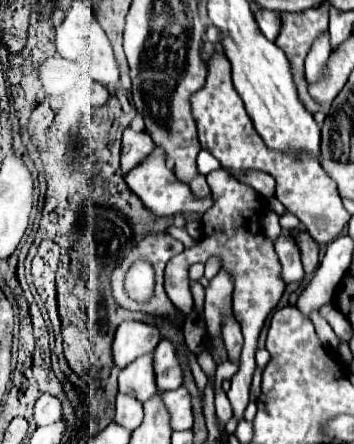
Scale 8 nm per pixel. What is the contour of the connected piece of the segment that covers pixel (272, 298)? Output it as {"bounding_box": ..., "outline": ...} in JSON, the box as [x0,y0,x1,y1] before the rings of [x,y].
{"bounding_box":[166,168,284,422],"outline":[[[224,168],[214,170],[206,176],[212,196],[214,196],[214,208],[210,208],[202,216],[202,240],[182,254],[174,256],[166,266],[166,294],[172,300],[172,304],[188,314],[194,307],[194,301],[190,290],[189,268],[196,262],[206,262],[212,254],[222,256],[224,268],[234,274],[234,294],[232,294],[232,308],[234,316],[242,326],[244,334],[244,348],[240,354],[240,370],[232,376],[232,388],[228,390],[228,400],[234,410],[234,418],[240,422],[244,420],[244,410],[248,406],[248,394],[250,394],[250,382],[252,374],[256,372],[254,352],[256,342],[260,336],[260,330],[264,326],[266,316],[276,308],[282,292],[284,282],[280,278],[280,264],[274,252],[274,244],[270,238],[262,234],[260,228],[260,212],[262,212],[262,198],[246,184],[238,182],[234,176],[230,176]]]}

